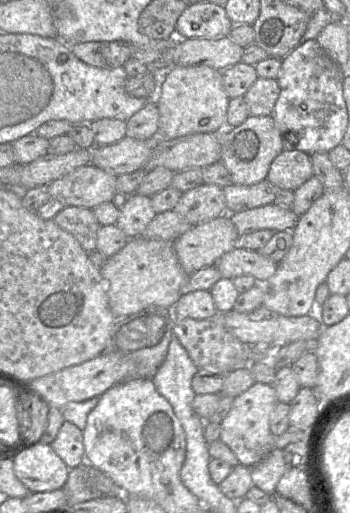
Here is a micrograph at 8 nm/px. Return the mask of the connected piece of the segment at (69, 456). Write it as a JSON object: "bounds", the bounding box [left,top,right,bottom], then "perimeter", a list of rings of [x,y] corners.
{"bounds":[50,421,86,468],"perimeter":[[[64,421],[50,445],[69,468],[74,468],[86,462],[83,440],[83,432],[73,423]]]}

